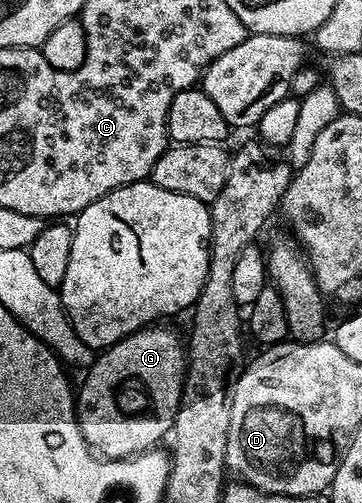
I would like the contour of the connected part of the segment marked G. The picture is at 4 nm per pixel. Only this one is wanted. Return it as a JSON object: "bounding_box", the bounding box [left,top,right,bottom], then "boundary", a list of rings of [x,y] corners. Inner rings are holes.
{"bounding_box":[75,326,186,460],"boundary":[[[149,326],[139,329],[120,340],[111,348],[103,349],[93,359],[92,367],[83,373],[84,381],[75,393],[76,418],[80,422],[82,438],[101,458],[127,460],[157,447],[160,439],[172,430],[176,412],[180,409],[180,395],[184,393],[186,375],[186,348],[168,328]],[[127,380],[144,387],[148,395],[148,408],[140,416],[120,412],[120,400],[116,391]]]}

